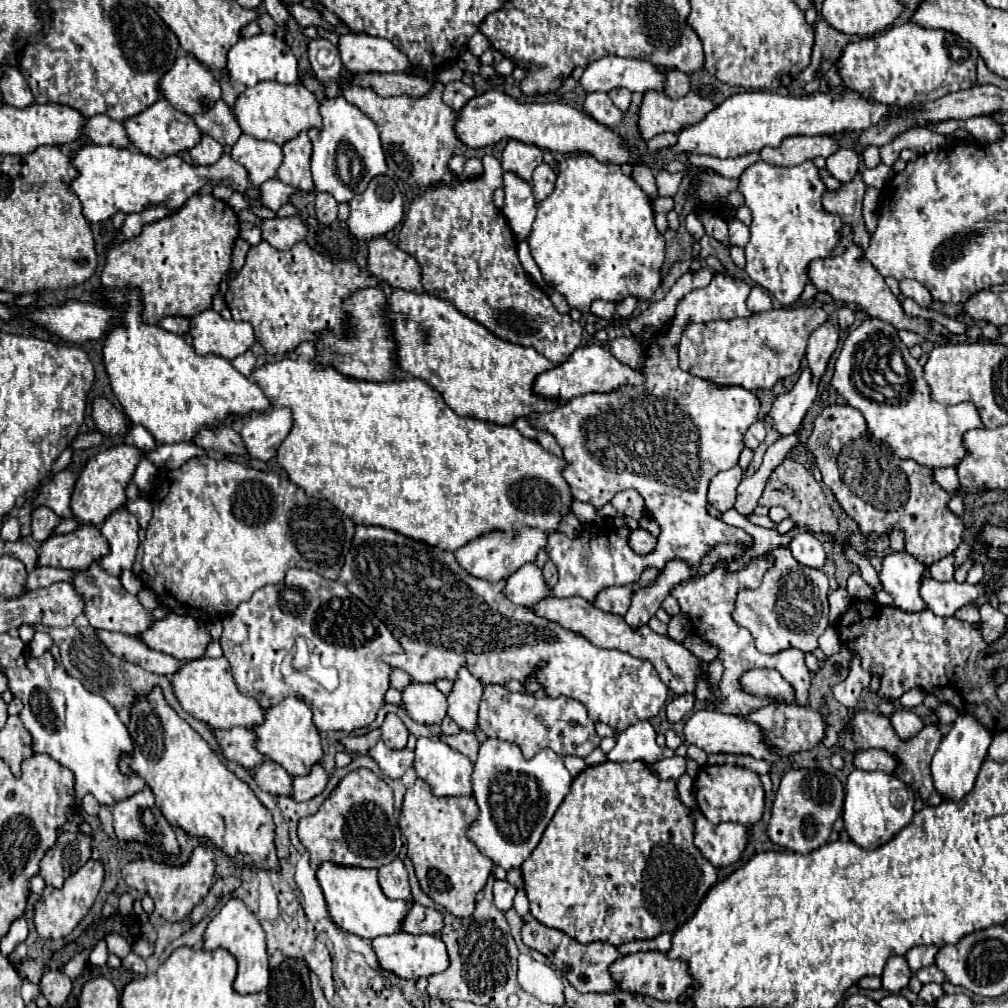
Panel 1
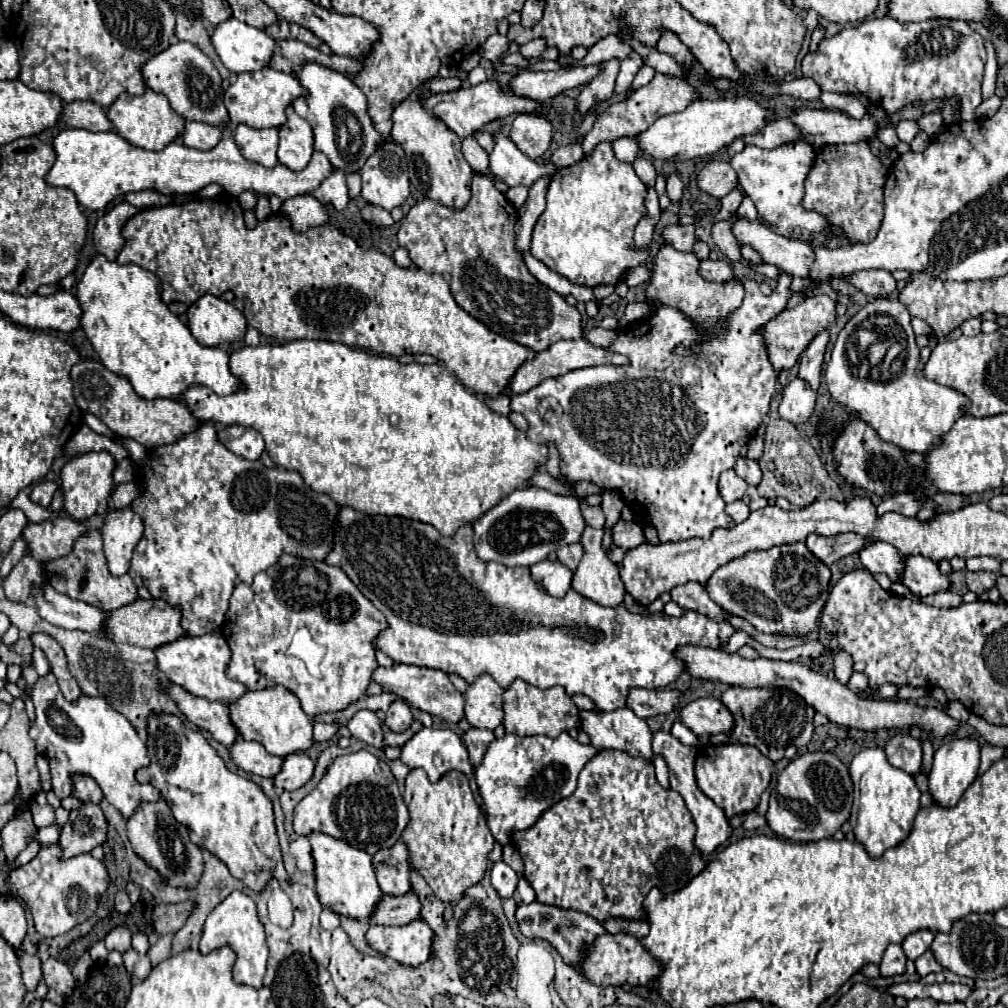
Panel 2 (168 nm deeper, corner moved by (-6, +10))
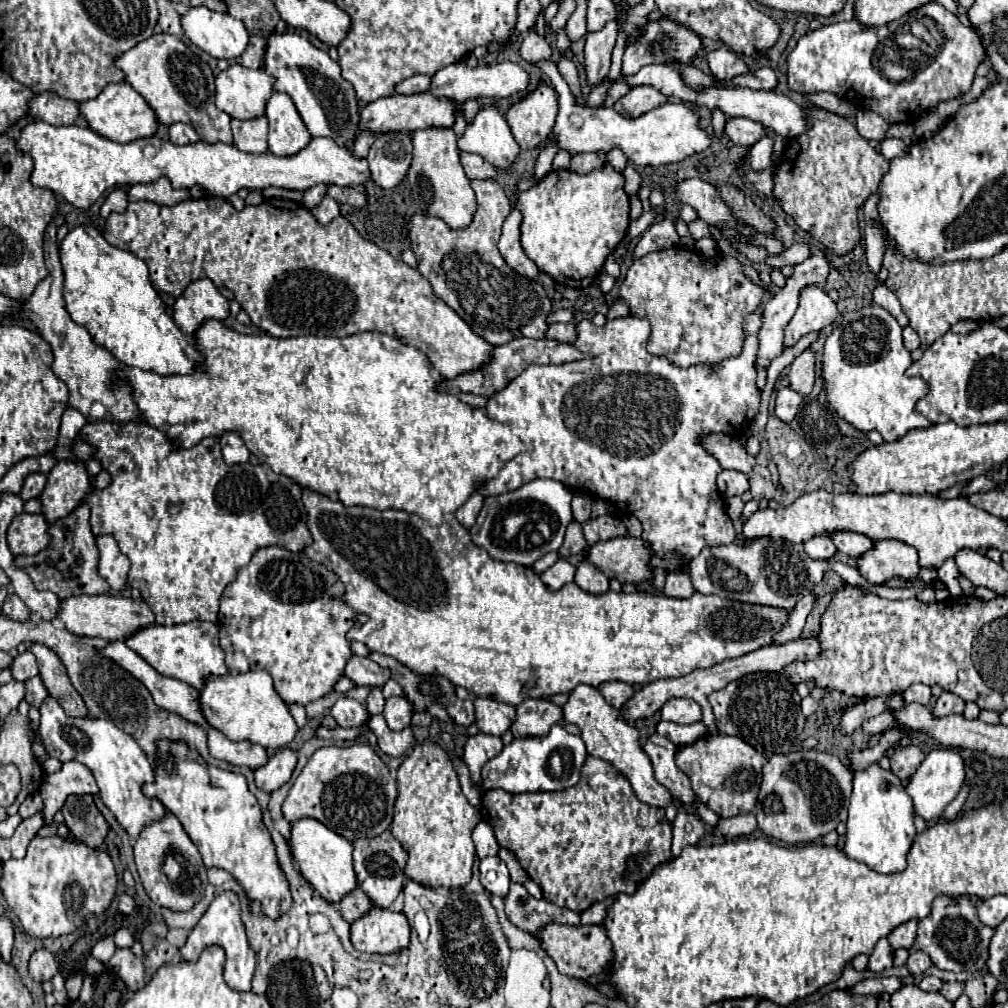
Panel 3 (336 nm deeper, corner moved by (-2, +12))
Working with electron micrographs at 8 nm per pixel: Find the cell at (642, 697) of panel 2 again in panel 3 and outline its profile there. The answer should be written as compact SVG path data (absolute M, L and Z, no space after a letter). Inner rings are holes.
M608 681L604 685L598 685L600 695L608 701L608 705L622 709L622 705L632 697L634 689L628 683L620 683L620 681Z

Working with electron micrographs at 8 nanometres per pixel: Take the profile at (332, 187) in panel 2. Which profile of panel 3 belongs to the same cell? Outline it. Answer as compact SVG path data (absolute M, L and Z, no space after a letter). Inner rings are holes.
M314 185L314 187L310 187L306 193L304 193L304 205L308 207L308 209L312 209L312 207L316 207L320 201L322 201L322 197L326 195L326 187L324 185Z

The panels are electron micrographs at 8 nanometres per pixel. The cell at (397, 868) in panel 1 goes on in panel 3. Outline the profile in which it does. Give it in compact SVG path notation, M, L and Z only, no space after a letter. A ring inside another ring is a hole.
M386 829L380 837L372 837L372 839L360 839L352 843L354 847L354 869L356 869L356 879L358 879L358 887L370 897L370 901L376 907L390 907L392 901L400 895L402 887L404 887L404 865L408 855L404 853L402 845L392 837L392 833Z

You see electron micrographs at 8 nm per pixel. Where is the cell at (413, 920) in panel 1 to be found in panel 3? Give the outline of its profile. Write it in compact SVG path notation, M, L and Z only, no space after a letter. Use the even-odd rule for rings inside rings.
M354 889L352 893L348 893L348 897L344 897L344 901L340 901L340 915L348 921L348 923L352 923L352 921L356 921L358 917L362 917L370 907L372 907L372 903L370 903L370 899L364 895L364 891L360 891L360 889Z

